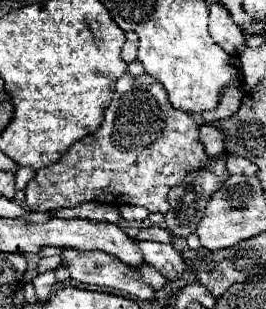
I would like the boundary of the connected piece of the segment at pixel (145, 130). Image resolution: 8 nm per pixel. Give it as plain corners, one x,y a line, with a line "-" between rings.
124,73
116,81
116,91
112,97
110,107
106,109
102,127
76,141
72,149
64,153
64,157
50,165
36,171
36,175
28,181
24,193
26,193
26,205
30,211
48,211
48,209
60,209
60,207
76,207
86,201
98,201
98,203
110,203
110,205
140,205
148,211
168,211
168,191
180,183
184,183
184,175
190,171
206,169
210,157
204,153
204,145
200,145
200,127
198,123
184,111
172,109
172,103
168,101
168,95
164,87
144,75
130,75

